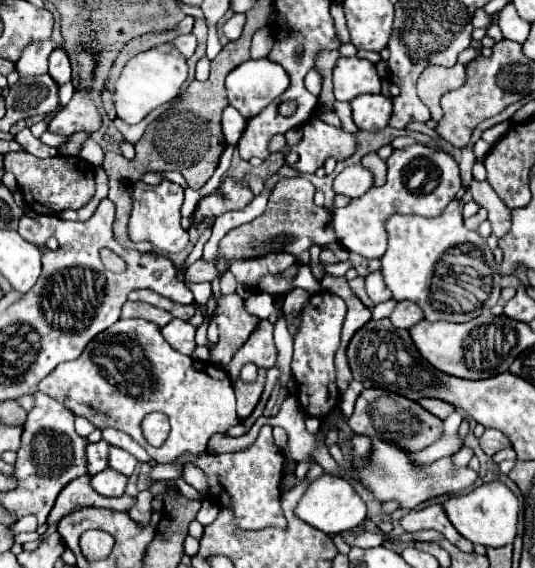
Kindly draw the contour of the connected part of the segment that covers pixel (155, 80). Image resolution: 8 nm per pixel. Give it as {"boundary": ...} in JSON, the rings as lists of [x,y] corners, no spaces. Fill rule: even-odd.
{"boundary":[[[163,43],[141,55],[135,55],[133,59],[127,61],[127,65],[123,67],[123,71],[115,83],[113,105],[115,105],[117,117],[129,125],[139,123],[153,109],[173,101],[179,95],[185,79],[187,79],[187,61],[175,49],[173,43]]]}

